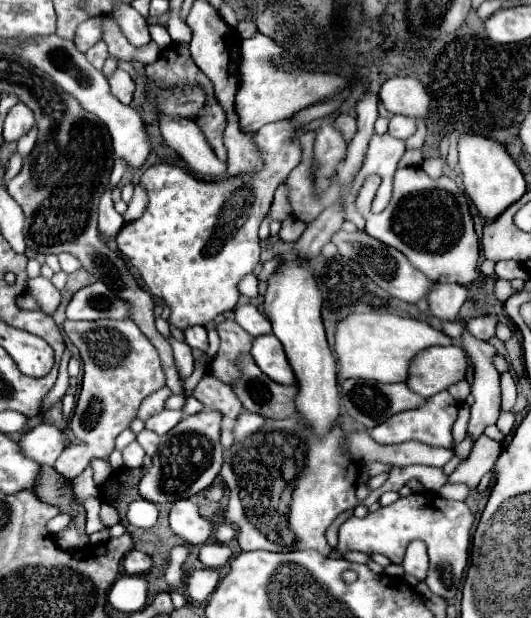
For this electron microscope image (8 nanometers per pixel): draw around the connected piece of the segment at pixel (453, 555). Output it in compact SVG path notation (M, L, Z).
M432 491L412 493L408 497L400 497L396 503L388 507L380 507L374 513L368 513L364 519L350 517L340 527L340 543L336 551L346 555L348 551L360 553L382 553L392 563L400 563L404 557L404 549L410 541L420 539L428 547L430 569L426 575L426 585L434 595L444 599L452 599L458 591L464 567L468 563L468 545L470 545L470 527L474 525L474 515L462 501L448 501Z

